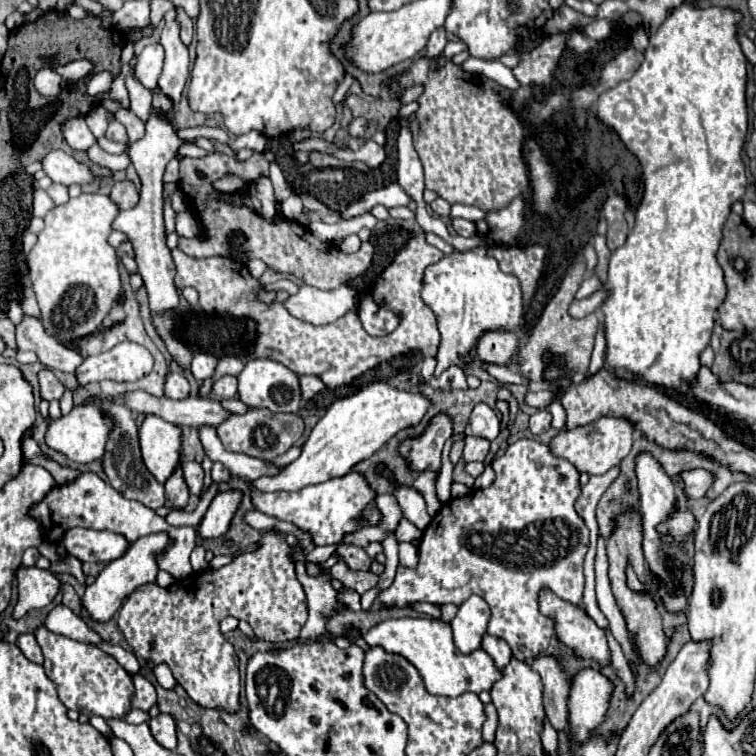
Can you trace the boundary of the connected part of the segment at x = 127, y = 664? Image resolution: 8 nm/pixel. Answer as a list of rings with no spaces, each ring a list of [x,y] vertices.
[[[97,643],[97,647],[101,649],[101,651],[105,651],[105,653],[109,653],[109,655],[113,655],[129,673],[135,673],[135,671],[139,671],[139,663],[137,663],[137,659],[135,659],[135,655],[133,653],[129,653],[129,651],[125,651],[123,647],[115,647],[115,645],[111,645],[111,643]]]

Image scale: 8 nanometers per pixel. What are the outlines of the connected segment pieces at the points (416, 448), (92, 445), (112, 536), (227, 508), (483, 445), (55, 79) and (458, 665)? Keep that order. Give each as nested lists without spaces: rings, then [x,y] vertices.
[[[437,413],[427,429],[417,435],[403,439],[397,445],[399,455],[409,461],[409,471],[441,471],[441,455],[445,441],[453,435],[453,419],[447,413]]]
[[[81,405],[81,407],[73,407],[69,415],[51,421],[45,439],[51,449],[63,453],[67,459],[71,459],[75,463],[91,463],[91,461],[103,457],[109,431],[111,431],[111,419],[105,417],[99,407]]]
[[[73,527],[57,543],[69,555],[79,561],[113,561],[125,553],[129,541],[111,531],[93,531],[85,527]]]
[[[233,487],[217,493],[215,499],[211,501],[207,513],[203,515],[203,519],[197,525],[197,535],[201,539],[223,537],[231,527],[231,521],[233,521],[235,513],[243,501],[243,495],[245,493],[241,489],[233,489]]]
[[[465,437],[465,449],[463,449],[463,459],[469,461],[485,461],[489,453],[489,441],[481,437]]]
[[[43,67],[37,71],[35,75],[35,87],[41,95],[51,97],[51,95],[59,95],[61,87],[63,87],[63,79],[49,67]]]
[[[427,617],[389,619],[369,629],[363,639],[367,645],[381,645],[389,653],[399,653],[407,657],[419,669],[427,691],[435,695],[455,697],[465,691],[471,691],[471,693],[491,691],[493,683],[501,679],[501,671],[493,667],[493,659],[483,649],[473,651],[473,655],[461,655],[461,651],[457,651],[453,643],[451,627],[441,619],[427,619]]]

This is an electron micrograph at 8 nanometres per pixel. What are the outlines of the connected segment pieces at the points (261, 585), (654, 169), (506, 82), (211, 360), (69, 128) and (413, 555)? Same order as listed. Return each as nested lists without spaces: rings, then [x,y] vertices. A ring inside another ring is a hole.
[[[263,531],[261,539],[257,541],[255,551],[247,551],[237,555],[229,565],[213,571],[207,569],[203,573],[193,573],[181,581],[175,581],[167,589],[149,583],[133,591],[123,607],[119,609],[119,627],[127,639],[127,643],[133,647],[137,657],[151,659],[153,663],[167,663],[177,679],[177,683],[183,685],[187,695],[203,705],[203,707],[219,707],[225,711],[237,711],[239,709],[239,671],[237,671],[237,655],[233,651],[233,645],[225,641],[225,637],[219,631],[219,621],[227,615],[241,617],[243,621],[249,621],[249,625],[255,629],[255,633],[267,641],[279,643],[287,639],[299,637],[305,621],[307,621],[307,605],[305,605],[305,593],[301,583],[295,575],[295,559],[293,553],[303,553],[301,547],[289,545],[285,539],[285,533],[281,531]],[[151,639],[155,645],[151,647]]]
[[[683,3],[675,7],[667,19],[661,23],[661,27],[655,31],[655,35],[649,37],[649,47],[645,51],[645,59],[639,65],[639,69],[633,73],[631,79],[621,81],[615,89],[609,89],[599,95],[595,111],[599,119],[613,127],[625,147],[637,155],[641,169],[643,169],[643,179],[645,179],[645,191],[643,199],[637,207],[637,221],[635,227],[631,229],[627,241],[623,247],[615,249],[609,259],[609,281],[607,289],[611,291],[611,297],[603,303],[603,313],[605,313],[605,337],[607,337],[607,363],[623,375],[635,375],[641,379],[641,383],[647,385],[665,385],[673,387],[677,391],[683,389],[685,381],[693,379],[699,371],[699,351],[703,351],[709,345],[711,339],[711,329],[715,321],[715,311],[725,299],[725,281],[723,281],[723,271],[715,261],[715,253],[721,241],[721,229],[725,225],[727,215],[731,213],[731,203],[739,201],[745,193],[747,177],[745,177],[745,165],[741,161],[741,151],[747,135],[747,103],[745,103],[745,83],[747,83],[747,59],[741,51],[739,45],[739,25],[741,25],[743,15],[737,9],[731,7],[697,7],[691,3]],[[629,101],[635,109],[633,117],[629,119],[619,119],[615,113],[617,103]]]
[[[469,57],[467,61],[463,61],[463,69],[465,71],[471,71],[471,73],[481,73],[493,81],[497,81],[499,85],[503,87],[521,87],[521,83],[517,83],[513,71],[505,65],[501,65],[501,61],[493,59],[493,61],[487,61],[487,59],[475,59],[475,57]]]
[[[197,353],[197,355],[193,355],[191,373],[193,373],[193,377],[197,379],[197,383],[201,383],[203,379],[211,377],[213,371],[215,371],[215,365],[217,365],[217,359],[215,359],[213,355],[207,355],[207,353]]]
[[[75,117],[75,119],[69,119],[67,123],[63,123],[63,137],[65,141],[69,143],[71,149],[81,149],[81,151],[87,151],[93,143],[97,143],[97,139],[93,137],[91,129],[87,127],[87,121],[85,117]]]
[[[401,543],[399,545],[399,565],[403,567],[417,567],[419,563],[419,555],[417,555],[417,547],[411,543]]]

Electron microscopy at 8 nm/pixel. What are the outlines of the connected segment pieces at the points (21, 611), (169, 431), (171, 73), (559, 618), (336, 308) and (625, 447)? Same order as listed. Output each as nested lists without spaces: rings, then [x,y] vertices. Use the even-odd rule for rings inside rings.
[[[19,567],[15,577],[19,601],[15,605],[13,617],[23,617],[31,609],[47,607],[61,587],[61,581],[51,571],[39,567]]]
[[[147,415],[139,427],[139,447],[149,473],[165,483],[179,465],[181,429],[157,415]]]
[[[171,9],[165,13],[161,45],[165,47],[165,67],[159,79],[159,87],[165,95],[173,99],[173,103],[179,103],[179,97],[189,73],[189,55],[187,55],[187,47],[179,39],[177,9]]]
[[[541,593],[541,611],[555,619],[557,637],[575,649],[577,655],[599,661],[601,665],[609,661],[609,647],[603,629],[599,629],[593,619],[585,613],[581,605],[569,605],[557,599],[553,593]]]
[[[303,285],[297,295],[287,299],[285,305],[297,319],[313,325],[325,325],[345,315],[353,305],[357,305],[357,301],[357,291],[347,285],[341,285],[333,291],[319,291],[315,287]]]
[[[601,417],[597,423],[589,423],[585,427],[567,429],[561,431],[551,443],[551,451],[569,463],[577,467],[577,471],[587,471],[589,475],[601,475],[607,473],[611,467],[619,465],[623,457],[629,455],[633,447],[633,435],[635,435],[635,423],[629,423],[629,419],[621,417]]]

